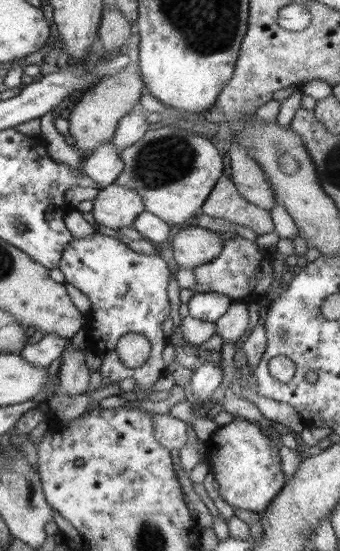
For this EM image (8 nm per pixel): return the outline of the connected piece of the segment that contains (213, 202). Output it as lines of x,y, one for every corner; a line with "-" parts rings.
220,177
200,212
237,223
241,227
250,227
260,235
275,231
271,213
244,199
231,178

